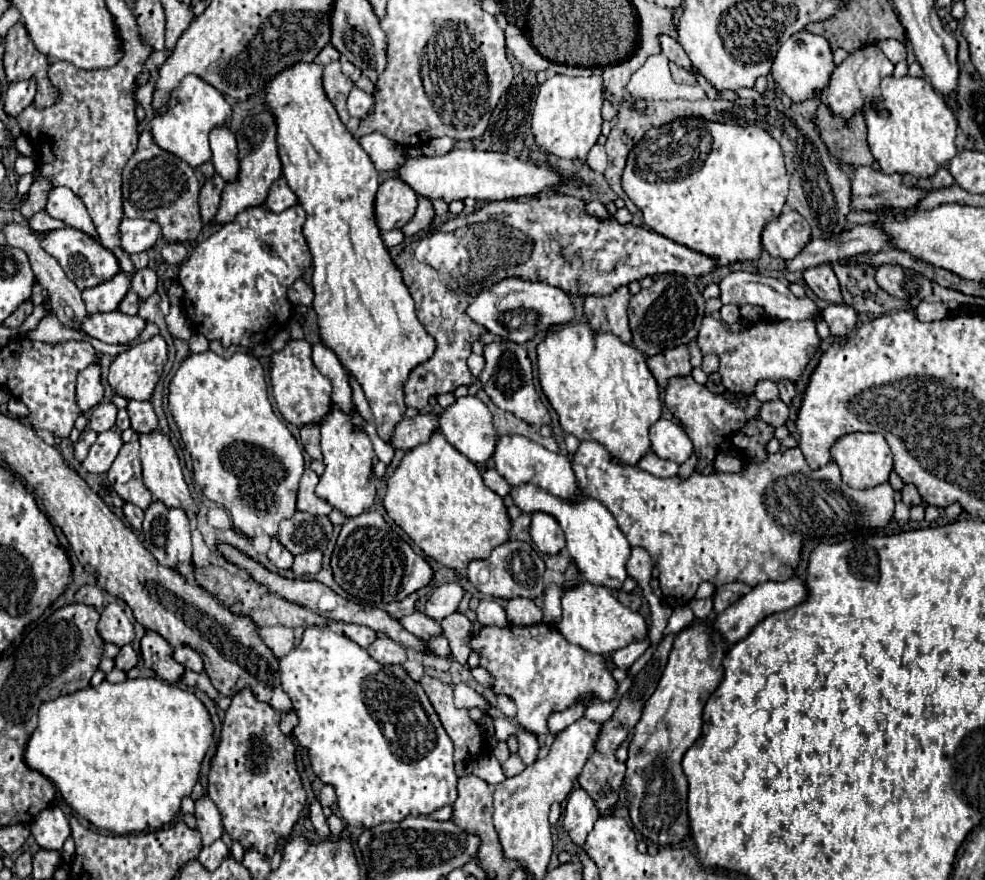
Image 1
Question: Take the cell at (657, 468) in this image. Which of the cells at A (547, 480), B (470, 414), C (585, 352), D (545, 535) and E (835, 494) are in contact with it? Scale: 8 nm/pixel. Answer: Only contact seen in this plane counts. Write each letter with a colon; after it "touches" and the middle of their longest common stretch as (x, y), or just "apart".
A: apart
B: apart
C: touches (641, 455)
D: apart
E: touches (654, 474)

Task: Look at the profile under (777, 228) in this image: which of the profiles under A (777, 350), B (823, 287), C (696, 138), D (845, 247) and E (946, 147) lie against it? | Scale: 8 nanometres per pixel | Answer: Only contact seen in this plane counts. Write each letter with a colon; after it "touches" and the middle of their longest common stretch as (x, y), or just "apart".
A: apart
B: apart
C: touches (763, 228)
D: touches (800, 251)
E: apart

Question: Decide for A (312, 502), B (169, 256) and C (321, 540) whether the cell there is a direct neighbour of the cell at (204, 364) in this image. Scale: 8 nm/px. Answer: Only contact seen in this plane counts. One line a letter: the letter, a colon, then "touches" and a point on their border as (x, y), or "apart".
A: touches (297, 488)
B: apart
C: touches (283, 520)

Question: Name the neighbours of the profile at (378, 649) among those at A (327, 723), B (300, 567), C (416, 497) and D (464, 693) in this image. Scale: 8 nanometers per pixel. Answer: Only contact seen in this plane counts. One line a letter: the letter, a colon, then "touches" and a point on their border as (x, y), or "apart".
A: touches (380, 662)
B: apart
C: apart
D: apart

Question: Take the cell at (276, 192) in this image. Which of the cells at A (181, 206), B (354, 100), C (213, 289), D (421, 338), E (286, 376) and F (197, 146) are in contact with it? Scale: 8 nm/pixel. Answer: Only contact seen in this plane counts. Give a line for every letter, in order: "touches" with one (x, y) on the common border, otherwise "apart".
A: apart
B: apart
C: touches (280, 211)
D: touches (290, 188)
E: apart
F: apart

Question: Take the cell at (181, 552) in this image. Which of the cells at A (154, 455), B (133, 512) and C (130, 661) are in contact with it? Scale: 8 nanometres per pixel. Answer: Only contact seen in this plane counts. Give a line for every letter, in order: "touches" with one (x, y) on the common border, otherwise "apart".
A: touches (168, 506)
B: touches (142, 521)
C: apart

